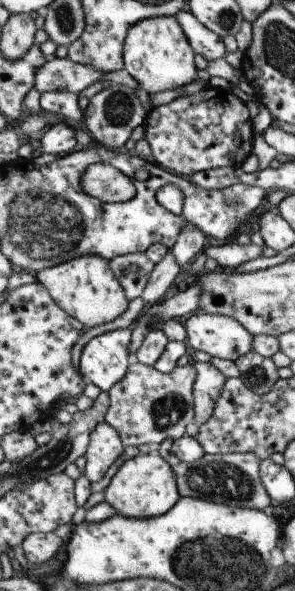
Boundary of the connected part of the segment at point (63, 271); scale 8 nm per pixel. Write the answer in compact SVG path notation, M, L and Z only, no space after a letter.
M77 256L72 261L42 270L37 275L61 308L86 327L110 323L126 313L130 300L109 261L100 256Z

